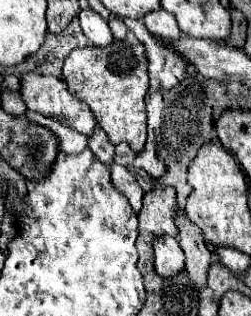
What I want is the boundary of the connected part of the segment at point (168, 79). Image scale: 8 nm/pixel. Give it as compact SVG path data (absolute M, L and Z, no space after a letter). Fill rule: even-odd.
M123 19L123 23L145 45L147 59L149 59L149 75L153 79L157 79L157 89L165 93L165 91L173 89L175 85L179 85L183 81L183 75L185 75L185 63L171 49L163 47L165 39L151 35L147 31L147 27L143 27L141 19L137 19L137 21Z

